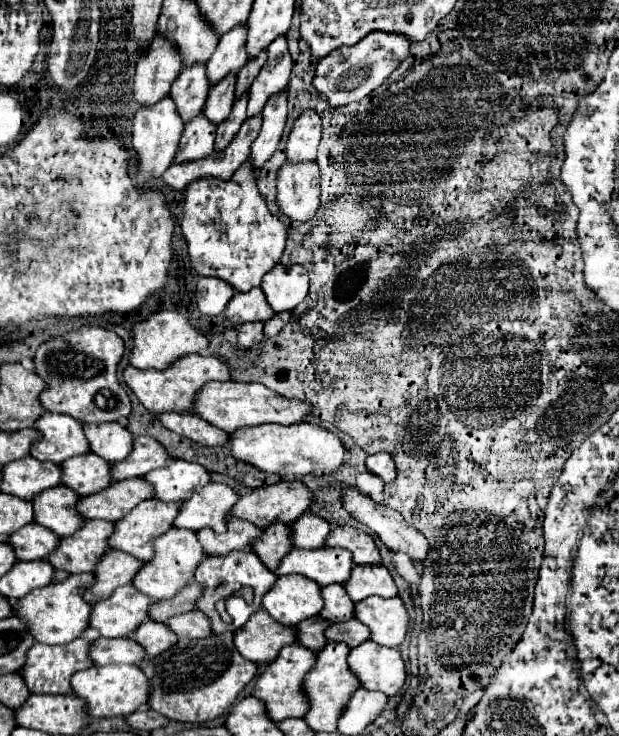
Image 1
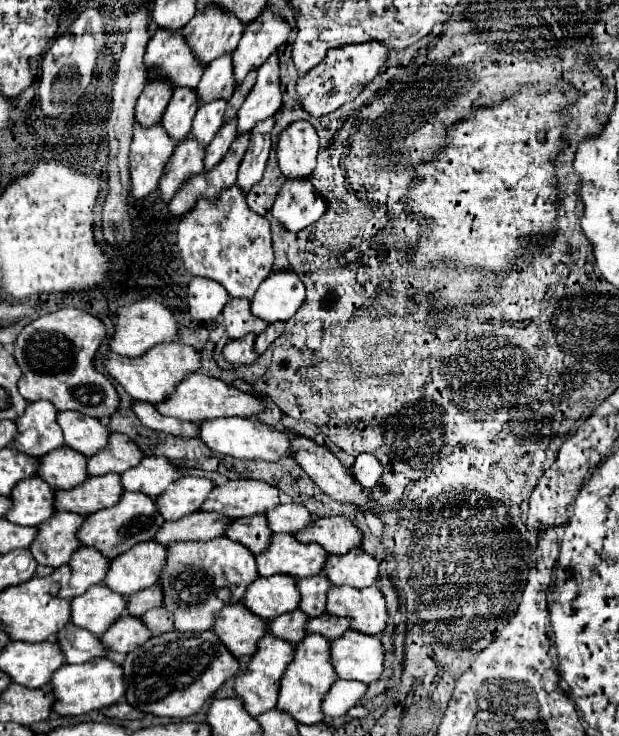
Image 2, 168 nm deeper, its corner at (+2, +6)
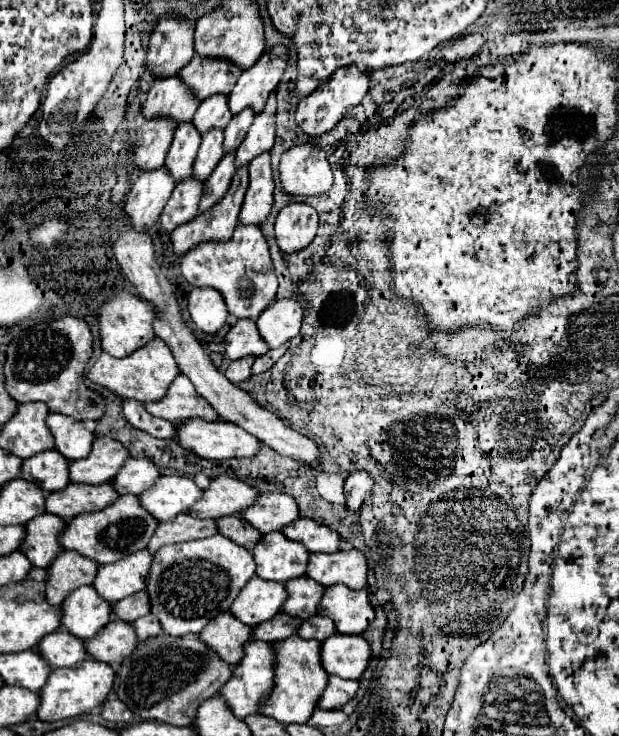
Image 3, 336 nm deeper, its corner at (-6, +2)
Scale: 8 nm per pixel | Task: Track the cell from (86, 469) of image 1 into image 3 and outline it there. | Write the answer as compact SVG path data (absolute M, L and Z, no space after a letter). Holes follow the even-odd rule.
M56 450L40 452L38 456L24 460L22 476L36 482L46 492L56 492L70 484L70 460Z

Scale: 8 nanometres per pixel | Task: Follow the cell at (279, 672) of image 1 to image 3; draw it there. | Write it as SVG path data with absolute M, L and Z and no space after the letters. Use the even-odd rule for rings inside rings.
M252 640L248 642L248 646L244 646L244 662L240 662L240 666L234 668L232 678L226 682L226 686L222 686L220 694L226 698L230 710L234 710L234 714L238 718L246 718L250 714L260 714L260 704L268 698L270 690L274 684L274 646L270 642L262 642L262 640Z

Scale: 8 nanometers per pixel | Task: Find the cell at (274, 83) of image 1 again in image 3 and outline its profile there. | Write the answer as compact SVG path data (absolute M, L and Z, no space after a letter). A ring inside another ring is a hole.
M270 92L264 110L254 114L254 122L244 142L236 150L236 166L248 164L264 150L270 150L274 146L274 134L276 134L276 92Z

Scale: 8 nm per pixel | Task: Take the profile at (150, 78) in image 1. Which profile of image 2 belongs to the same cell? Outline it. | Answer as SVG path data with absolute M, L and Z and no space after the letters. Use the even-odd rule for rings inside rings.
M164 80L148 82L136 102L136 122L144 128L158 124L168 106L170 96L172 88L168 88L168 82Z

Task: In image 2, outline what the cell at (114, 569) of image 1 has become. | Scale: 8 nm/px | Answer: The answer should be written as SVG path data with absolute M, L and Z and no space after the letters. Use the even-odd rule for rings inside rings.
M80 546L76 554L72 554L72 562L68 562L72 576L66 590L60 590L62 598L74 598L86 592L88 586L100 584L104 574L108 572L110 560L104 558L96 548Z

